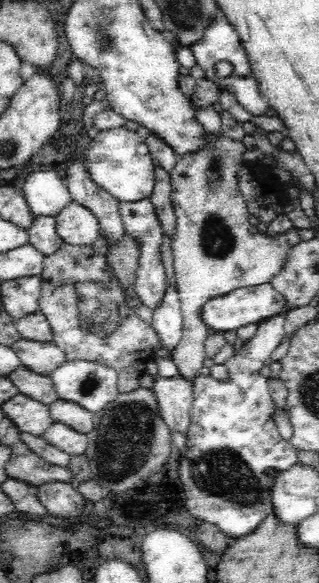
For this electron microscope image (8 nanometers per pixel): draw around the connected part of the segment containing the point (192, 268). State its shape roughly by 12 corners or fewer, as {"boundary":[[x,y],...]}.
{"boundary":[[204,130],[170,171],[184,316],[171,359],[192,382],[203,305],[271,283],[297,228],[250,232],[242,141]]}

